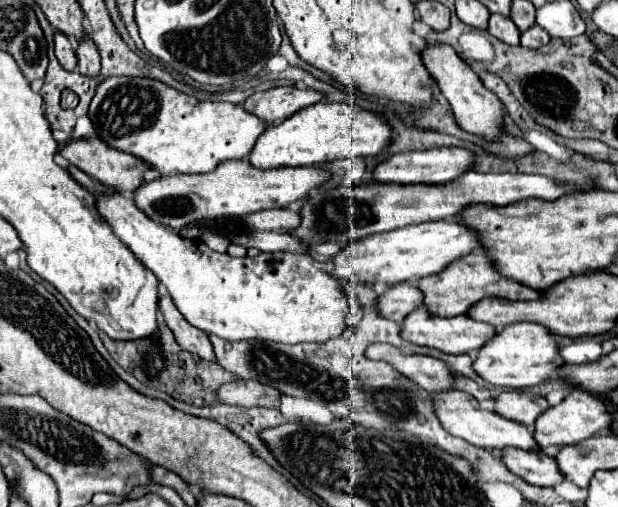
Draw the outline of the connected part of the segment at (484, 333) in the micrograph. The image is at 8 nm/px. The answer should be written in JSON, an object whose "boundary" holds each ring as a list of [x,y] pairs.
{"boundary":[[[418,307],[418,311],[414,311],[414,315],[410,315],[410,319],[406,319],[406,323],[402,325],[402,337],[406,341],[416,343],[416,345],[424,345],[424,347],[434,347],[438,351],[452,353],[452,355],[482,349],[482,345],[486,345],[486,341],[490,341],[494,335],[496,335],[496,329],[492,325],[476,321],[470,315],[458,315],[454,319],[442,319],[442,317],[428,313],[426,307]]]}

